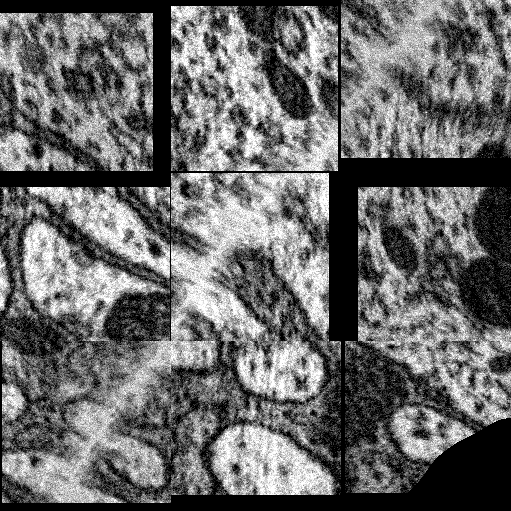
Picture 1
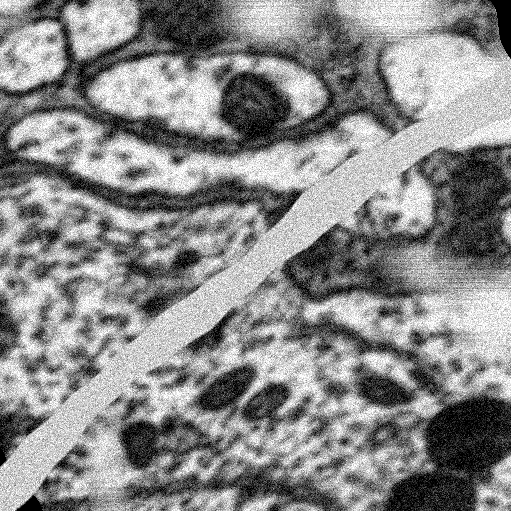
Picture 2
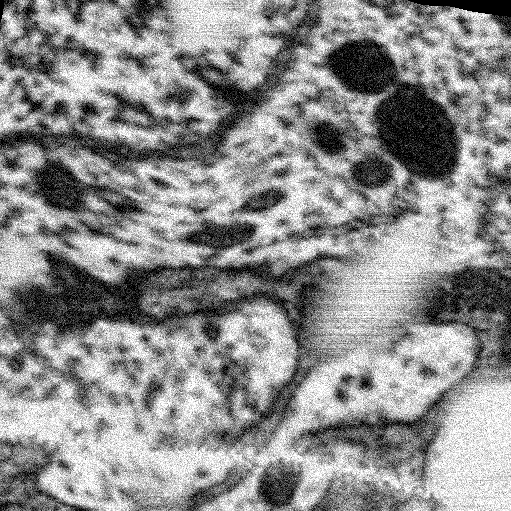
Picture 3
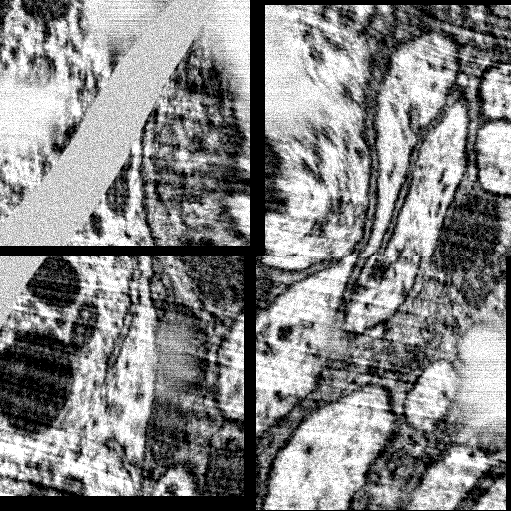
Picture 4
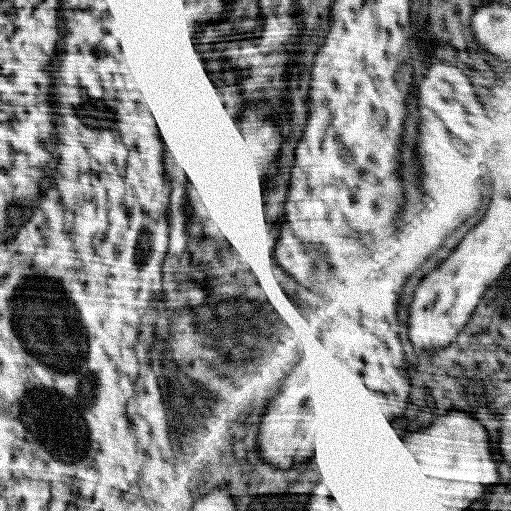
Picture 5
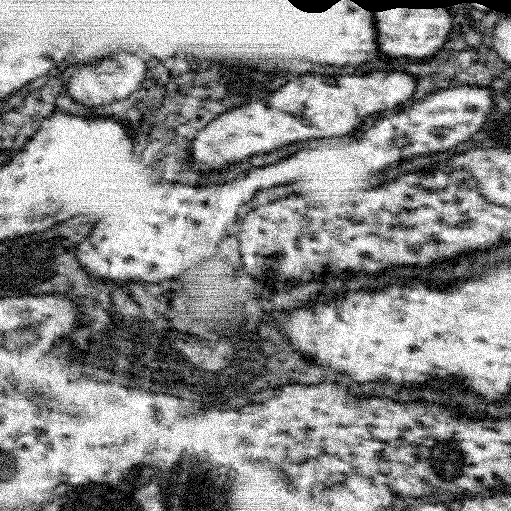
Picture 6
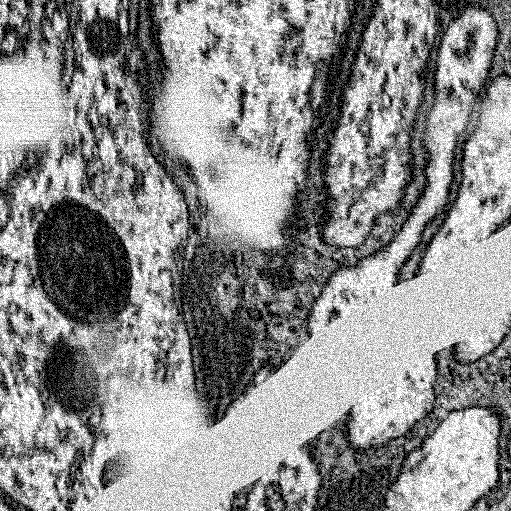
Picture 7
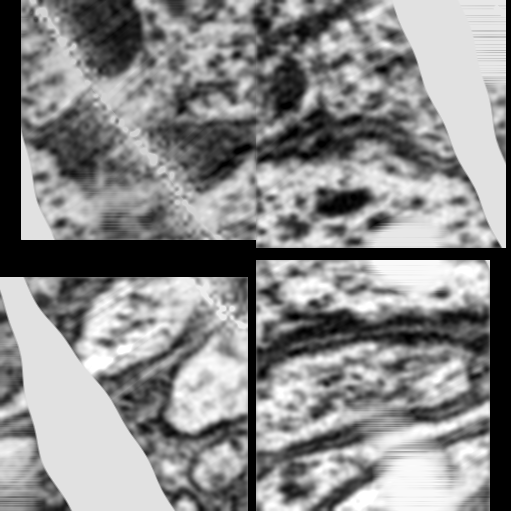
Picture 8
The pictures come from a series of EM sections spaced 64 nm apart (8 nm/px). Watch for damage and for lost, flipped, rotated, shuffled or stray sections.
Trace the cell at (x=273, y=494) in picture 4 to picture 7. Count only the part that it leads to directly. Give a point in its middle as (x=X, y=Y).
(x=457, y=463)

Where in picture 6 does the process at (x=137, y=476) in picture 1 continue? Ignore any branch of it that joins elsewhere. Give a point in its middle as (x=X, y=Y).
(x=92, y=85)

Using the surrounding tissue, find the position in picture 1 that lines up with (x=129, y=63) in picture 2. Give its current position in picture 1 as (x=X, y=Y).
(x=17, y=277)

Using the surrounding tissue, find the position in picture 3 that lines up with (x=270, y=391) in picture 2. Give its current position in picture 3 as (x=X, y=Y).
(x=263, y=207)

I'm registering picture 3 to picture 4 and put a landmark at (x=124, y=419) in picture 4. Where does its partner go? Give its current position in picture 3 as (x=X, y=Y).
(x=463, y=246)

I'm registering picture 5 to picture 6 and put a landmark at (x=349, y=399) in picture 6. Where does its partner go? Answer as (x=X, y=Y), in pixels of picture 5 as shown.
(x=148, y=221)

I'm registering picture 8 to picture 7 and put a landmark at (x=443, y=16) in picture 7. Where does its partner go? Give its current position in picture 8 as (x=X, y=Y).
(x=263, y=462)

